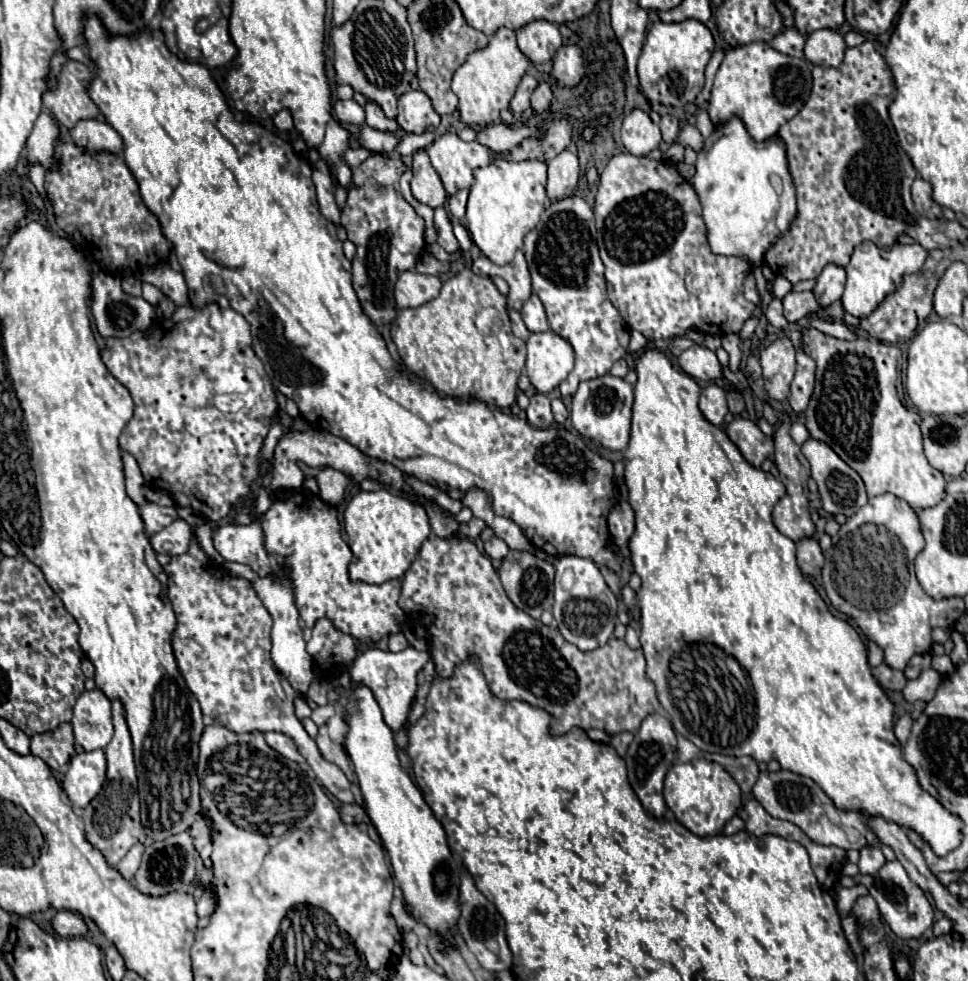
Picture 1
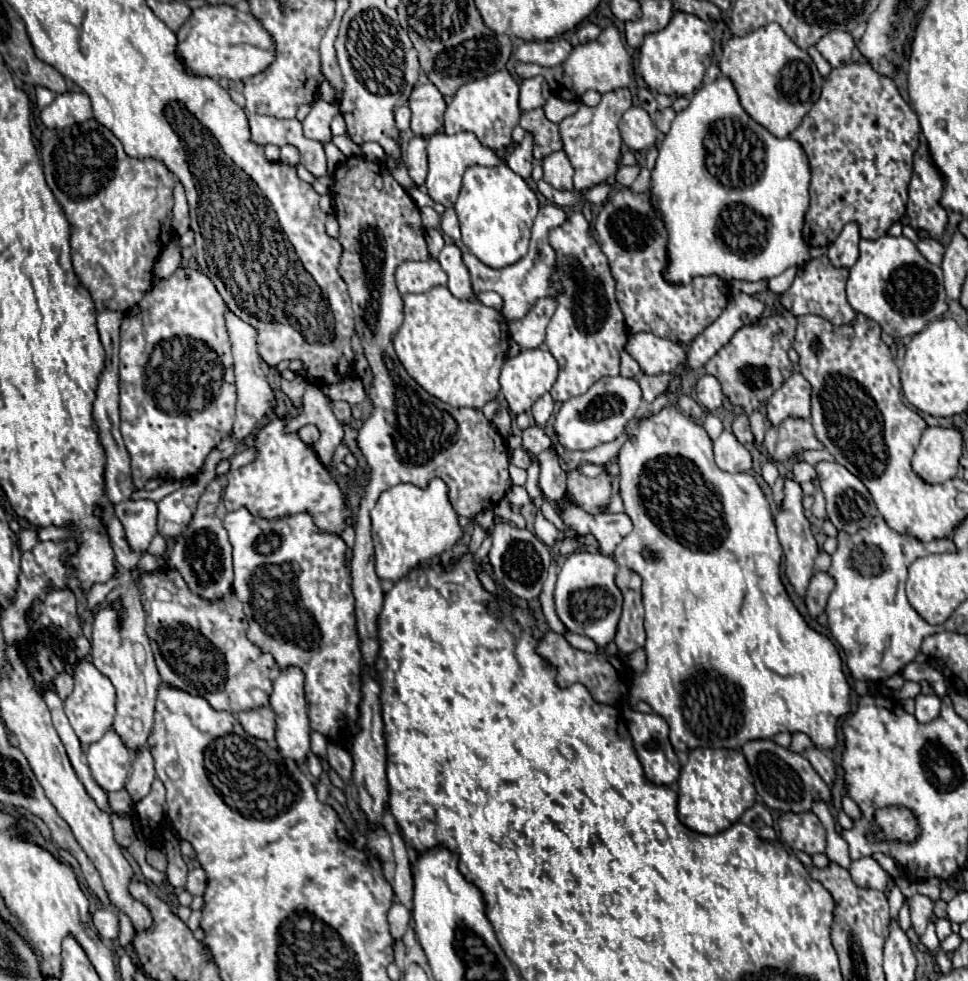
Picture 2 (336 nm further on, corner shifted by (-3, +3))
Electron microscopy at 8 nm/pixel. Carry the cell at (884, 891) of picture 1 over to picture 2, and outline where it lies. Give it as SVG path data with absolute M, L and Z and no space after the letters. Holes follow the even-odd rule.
M901 876L894 880L895 884L900 888L903 896L907 898L909 902L909 912L911 912L911 922L913 922L913 930L917 932L917 936L923 936L927 924L929 924L929 918L933 914L933 906L935 902L929 898L929 896L923 896L923 894L917 894L915 888L909 888L909 882L907 877Z

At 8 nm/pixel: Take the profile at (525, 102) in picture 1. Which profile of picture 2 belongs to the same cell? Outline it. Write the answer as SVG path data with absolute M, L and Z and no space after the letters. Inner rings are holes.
M543 76L527 78L521 84L519 106L521 106L521 110L535 110L535 108L541 108L549 96L551 96L551 90Z

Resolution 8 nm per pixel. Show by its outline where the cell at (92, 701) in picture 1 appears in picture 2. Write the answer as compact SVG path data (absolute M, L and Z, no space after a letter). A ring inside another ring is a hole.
M79 660L79 664L75 666L75 672L73 672L73 680L75 680L75 688L73 688L71 696L67 696L63 700L63 708L65 708L65 714L67 714L67 718L71 722L71 728L75 730L77 738L81 740L81 744L89 746L89 744L97 742L113 726L115 688L113 688L111 680L107 676L103 676L87 660Z

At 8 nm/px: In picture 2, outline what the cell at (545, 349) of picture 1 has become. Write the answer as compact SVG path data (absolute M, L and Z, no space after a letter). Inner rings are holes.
M535 348L535 350L523 350L519 356L505 360L503 368L501 368L501 394L505 396L509 410L513 414L521 414L521 412L531 412L533 402L543 396L545 392L551 390L551 386L557 380L557 360L551 356L551 352L547 352L545 348Z

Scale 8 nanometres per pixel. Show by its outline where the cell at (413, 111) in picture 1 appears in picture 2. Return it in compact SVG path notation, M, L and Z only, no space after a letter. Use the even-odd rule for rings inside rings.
M431 82L413 88L411 98L409 98L409 108L413 112L411 130L415 136L427 138L435 134L439 126L443 124L445 100Z

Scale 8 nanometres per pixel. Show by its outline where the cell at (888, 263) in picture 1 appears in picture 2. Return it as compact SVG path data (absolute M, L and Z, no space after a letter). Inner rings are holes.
M889 234L877 240L863 238L859 250L861 256L847 280L847 300L855 312L875 320L891 338L913 336L947 312L949 300L943 288L943 270L927 262L911 240Z

